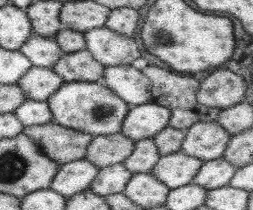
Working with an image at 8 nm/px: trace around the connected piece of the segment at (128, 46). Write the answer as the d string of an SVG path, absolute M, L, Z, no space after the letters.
M107 27L93 28L83 33L86 49L103 66L131 64L139 58L139 48L133 37L129 38Z

